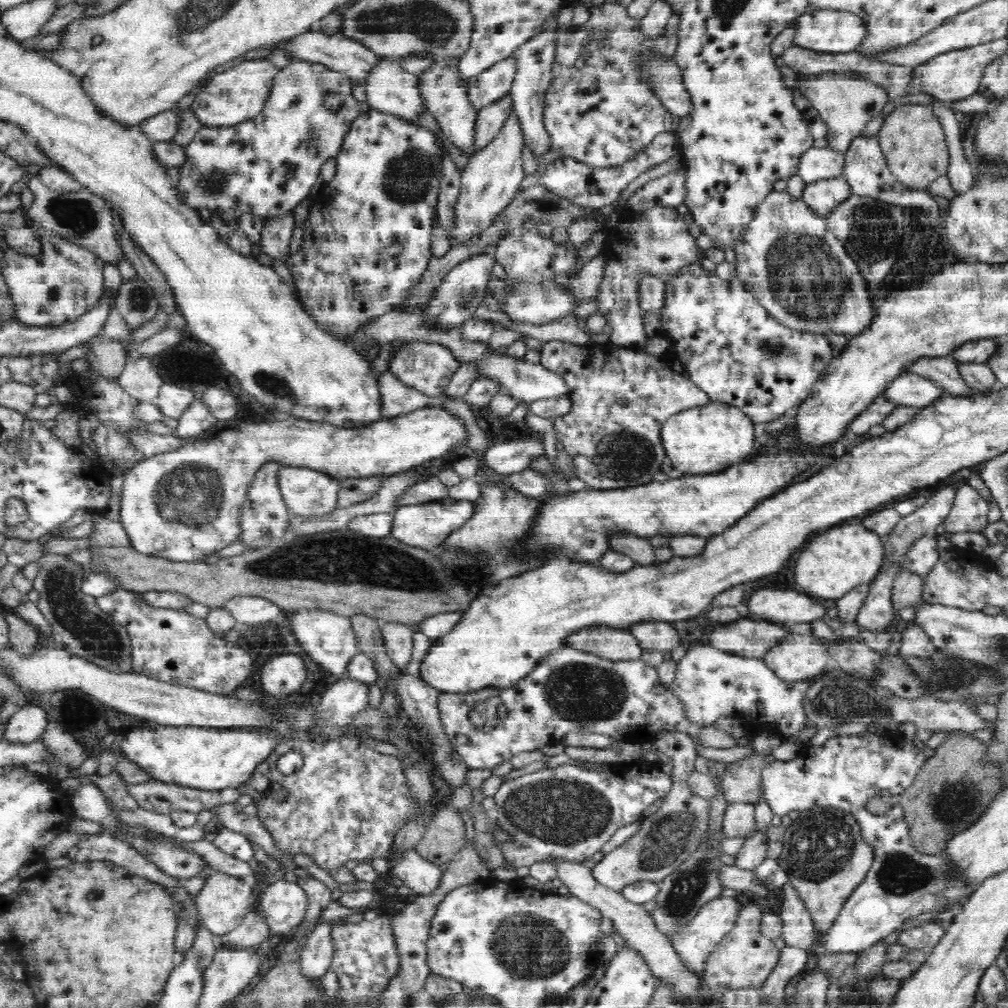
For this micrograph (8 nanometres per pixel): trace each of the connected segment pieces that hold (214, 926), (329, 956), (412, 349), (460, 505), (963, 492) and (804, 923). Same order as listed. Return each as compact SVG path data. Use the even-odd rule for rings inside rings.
M215 871L205 880L204 886L195 899L200 920L210 932L222 936L238 927L247 910L251 907L252 883L225 872Z
M320 920L306 933L300 954L301 973L308 981L318 983L319 978L331 968L333 959L332 924Z
M410 342L402 343L401 347L395 350L391 356L389 369L406 386L418 389L433 398L445 392L451 376L460 365L459 357L456 357L450 348L446 348L442 344L428 346L426 343Z
M451 498L429 503L416 503L413 505L400 505L393 513L393 526L390 536L404 544L406 547L420 548L424 551L434 551L445 544L448 536L464 528L464 524L475 514L475 502L468 500L455 500Z
M968 483L958 490L951 511L944 519L944 527L948 533L982 533L988 523L989 502Z
M787 882L783 886L783 903L780 910L783 929L781 937L786 945L803 948L813 948L816 940L816 929L803 900L797 897L795 888Z

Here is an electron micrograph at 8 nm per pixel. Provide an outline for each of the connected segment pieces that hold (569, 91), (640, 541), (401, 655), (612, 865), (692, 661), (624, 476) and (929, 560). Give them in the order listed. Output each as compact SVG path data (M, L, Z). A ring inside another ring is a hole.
M603 3L592 6L592 18L586 24L556 28L556 59L553 62L553 80L544 99L544 127L551 136L551 148L560 150L565 157L572 157L596 168L610 168L632 160L663 132L675 132L680 118L662 106L661 100L652 93L648 79L634 70L638 54L644 48L656 48L664 56L672 56L678 48L677 36L660 35L648 38L638 30L638 19L628 16L627 6Z
M628 533L611 535L609 547L615 552L628 556L638 565L652 565L658 562L655 558L655 549L650 545L649 540L638 535Z
M382 622L381 633L384 639L384 647L391 661L399 670L405 670L412 659L413 630L411 625Z
M664 731L657 736L656 746L673 760L672 788L661 800L654 814L643 818L640 830L622 845L605 854L591 869L594 878L613 891L622 891L624 887L640 881L659 883L677 868L692 852L696 852L704 832L710 822L710 803L690 790L686 779L694 772L694 760L698 758L698 738L690 737L686 732Z
M712 645L689 648L677 662L672 694L684 705L684 715L700 726L714 725L718 718L739 717L750 724L764 724L764 730L774 730L783 738L798 734L808 725L804 711L806 692L812 680L788 684L768 669L762 658L746 658L724 652Z
M560 340L539 344L541 364L564 379L568 385L568 398L572 399L570 412L552 419L556 429L556 450L564 450L572 457L575 476L594 489L625 489L648 484L666 456L661 443L663 424L672 415L712 401L688 376L674 371L667 356L654 356L652 352L644 351L643 345L644 342L614 344L609 341L580 346Z
M931 533L916 540L911 550L907 552L905 564L903 565L904 570L925 579L930 577L931 572L939 563L938 540L934 535L936 533Z

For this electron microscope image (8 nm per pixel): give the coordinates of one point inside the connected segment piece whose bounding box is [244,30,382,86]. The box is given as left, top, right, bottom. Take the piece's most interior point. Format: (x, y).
(339, 53)

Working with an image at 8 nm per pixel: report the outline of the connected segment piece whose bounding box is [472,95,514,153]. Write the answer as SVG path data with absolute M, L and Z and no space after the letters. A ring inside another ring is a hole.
M502 96L500 100L478 109L474 131L474 153L488 146L513 113L512 97Z

